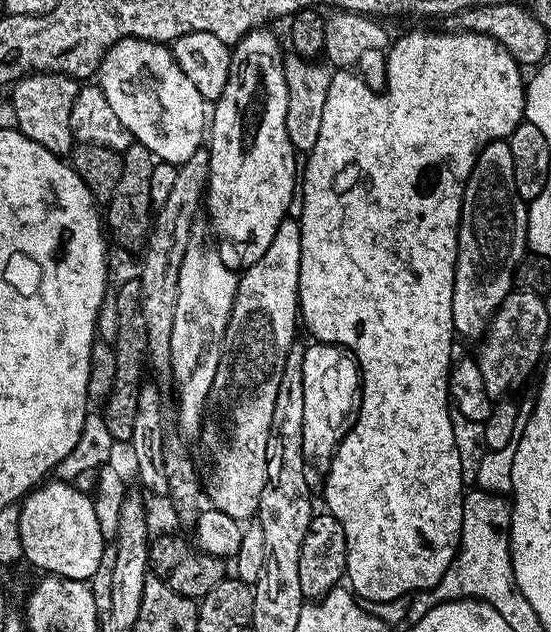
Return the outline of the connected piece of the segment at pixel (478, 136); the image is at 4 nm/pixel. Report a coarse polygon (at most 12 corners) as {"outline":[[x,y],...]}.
{"outline":[[491,36],[327,88],[299,318],[363,371],[329,461],[348,589],[442,580],[463,520],[453,277]]}

